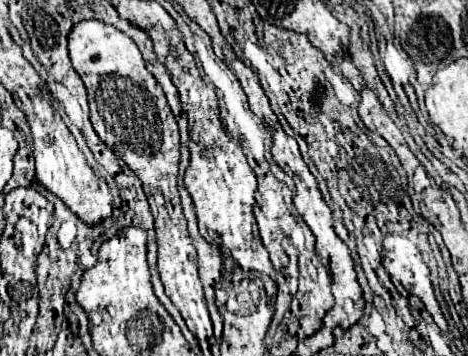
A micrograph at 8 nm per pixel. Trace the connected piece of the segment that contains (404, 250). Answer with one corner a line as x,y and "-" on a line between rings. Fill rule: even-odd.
387,235
383,239
383,267
387,269
387,273
393,277
393,279
399,279
399,283
411,293
411,295
417,295
427,311
431,313
433,319
443,319
443,313
441,313
441,307
437,305
435,301
435,295
433,295
433,287
431,287
431,279
429,279
429,267
421,261
421,255
419,255
419,249
403,235

